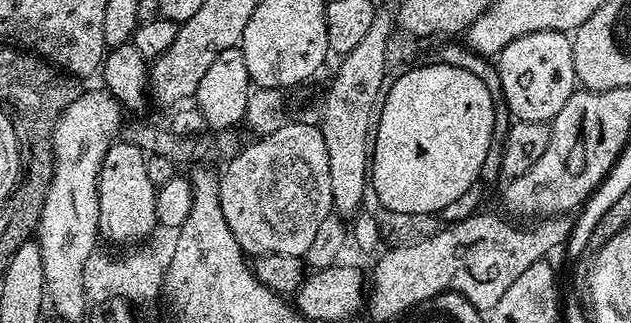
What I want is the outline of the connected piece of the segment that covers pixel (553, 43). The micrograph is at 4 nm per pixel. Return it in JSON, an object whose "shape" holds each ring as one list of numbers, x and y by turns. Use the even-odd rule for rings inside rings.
{"shape":[[530,32,530,36,522,36,517,42,507,46,507,48,499,54,498,69,500,71,499,93,504,93,504,102,508,105,509,112,513,114,511,117,522,122,551,123,558,116,558,112,562,112,562,104,566,104,566,100,570,100,570,96,576,93,578,89,576,69,574,68,574,56,572,55,572,38,562,32]]}

